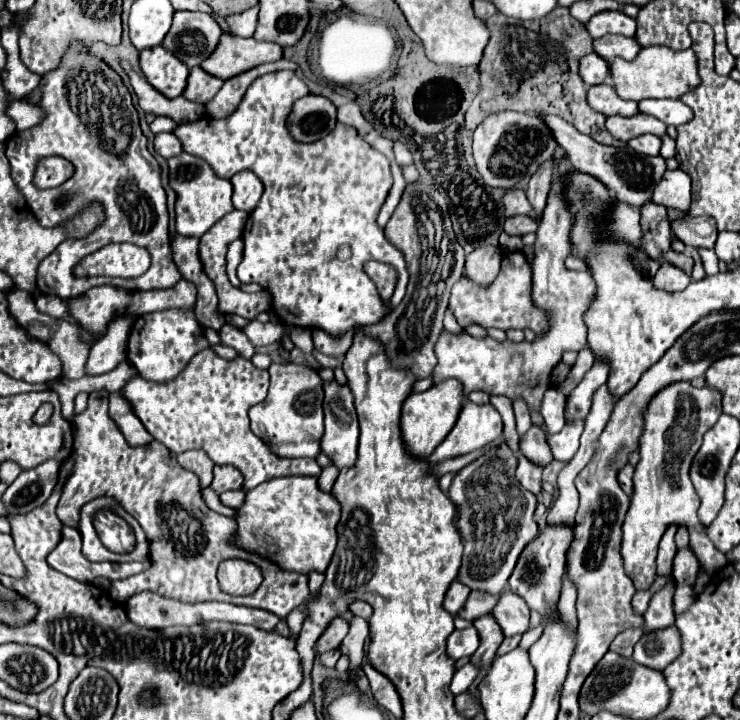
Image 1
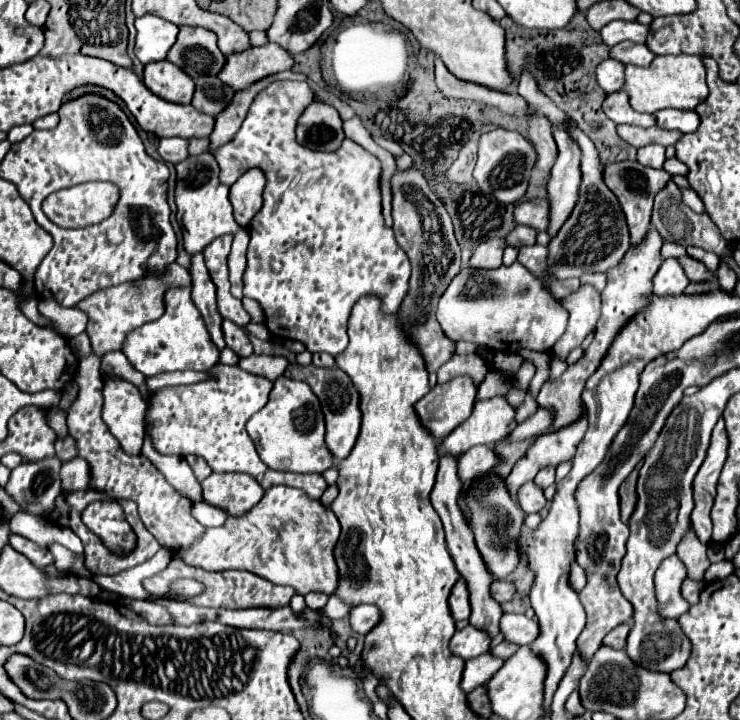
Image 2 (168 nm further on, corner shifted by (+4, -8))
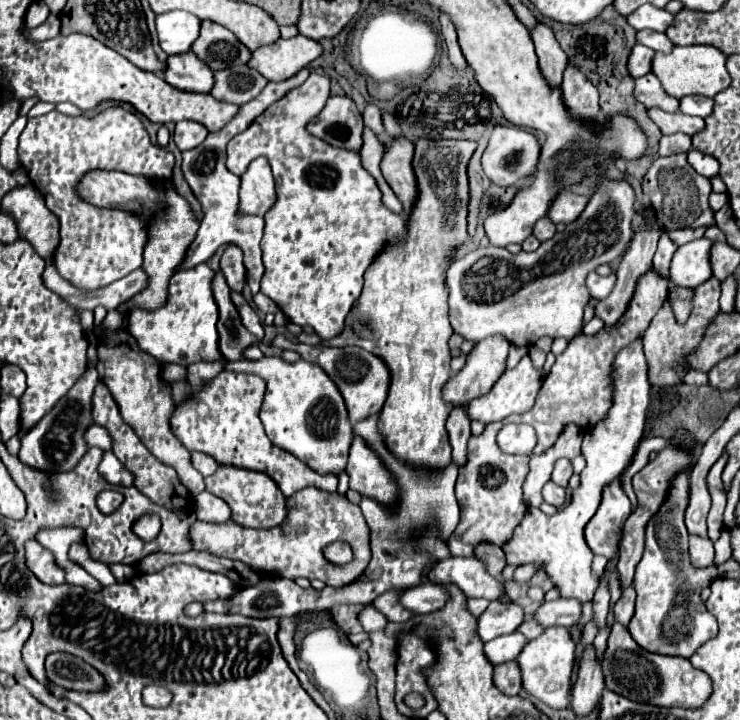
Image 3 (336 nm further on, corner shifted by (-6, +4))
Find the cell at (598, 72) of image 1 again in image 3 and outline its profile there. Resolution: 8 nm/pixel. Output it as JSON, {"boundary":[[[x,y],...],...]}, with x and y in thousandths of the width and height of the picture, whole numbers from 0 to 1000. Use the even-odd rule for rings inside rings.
{"boundary":[[[868,61],[857,64],[857,72],[851,75],[851,106],[865,108],[873,106],[876,100],[881,100],[881,81],[884,81],[884,69],[873,67]]]}

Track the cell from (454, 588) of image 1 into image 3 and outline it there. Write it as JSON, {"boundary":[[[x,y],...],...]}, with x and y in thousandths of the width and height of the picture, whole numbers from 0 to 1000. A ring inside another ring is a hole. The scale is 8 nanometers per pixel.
{"boundary":[[[603,775],[595,778],[578,797],[584,811],[614,811],[632,831],[676,833],[684,819],[681,814],[659,797],[657,786],[646,775]]]}

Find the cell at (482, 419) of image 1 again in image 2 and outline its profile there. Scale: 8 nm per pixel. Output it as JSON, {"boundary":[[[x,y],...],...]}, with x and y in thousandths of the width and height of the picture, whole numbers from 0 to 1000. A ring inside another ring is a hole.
{"boundary":[[[681,550],[651,556],[641,561],[632,583],[627,583],[614,600],[608,600],[595,617],[595,633],[622,633],[638,619],[665,619],[697,594],[695,567],[681,556]]]}

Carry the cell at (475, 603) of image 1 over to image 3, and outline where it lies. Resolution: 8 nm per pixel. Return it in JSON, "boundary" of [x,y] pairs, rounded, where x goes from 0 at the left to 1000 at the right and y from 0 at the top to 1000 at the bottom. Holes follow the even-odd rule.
{"boundary":[[[705,783],[697,789],[695,794],[695,806],[697,808],[716,808],[716,803],[727,794],[727,792],[735,792],[732,783]]]}

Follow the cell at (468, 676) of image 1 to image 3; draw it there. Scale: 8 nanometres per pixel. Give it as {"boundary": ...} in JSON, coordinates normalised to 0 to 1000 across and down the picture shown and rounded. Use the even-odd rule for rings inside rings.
{"boundary":[[[692,878],[692,881],[684,881],[684,883],[673,883],[662,892],[654,894],[654,906],[659,911],[659,917],[673,925],[673,922],[681,922],[681,919],[689,919],[695,917],[705,900],[714,894],[711,883],[705,883],[703,878]]]}

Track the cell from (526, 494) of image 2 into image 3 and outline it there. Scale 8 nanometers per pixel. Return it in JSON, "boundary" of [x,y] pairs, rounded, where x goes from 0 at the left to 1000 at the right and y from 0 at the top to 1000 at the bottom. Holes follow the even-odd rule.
{"boundary":[[[743,669],[743,672],[738,672],[738,678],[732,681],[732,689],[735,689],[735,694],[738,694],[741,700],[757,706],[757,703],[762,703],[762,697],[765,697],[765,678],[751,675],[749,669]]]}

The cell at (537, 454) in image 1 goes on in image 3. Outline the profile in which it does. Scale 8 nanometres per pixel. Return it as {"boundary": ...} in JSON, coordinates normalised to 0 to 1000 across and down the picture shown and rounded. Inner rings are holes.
{"boundary":[[[754,639],[754,644],[749,647],[749,656],[746,656],[746,669],[754,672],[754,675],[768,675],[768,667],[773,661],[773,644],[770,639]]]}

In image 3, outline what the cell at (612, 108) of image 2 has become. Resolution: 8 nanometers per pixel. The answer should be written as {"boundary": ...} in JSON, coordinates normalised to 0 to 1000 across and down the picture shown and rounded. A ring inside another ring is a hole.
{"boundary":[[[873,103],[859,111],[857,133],[862,139],[868,139],[868,144],[873,150],[886,147],[886,150],[895,150],[897,156],[916,156],[916,147],[919,147],[919,142],[914,136],[900,131],[900,125],[895,122],[895,117],[889,114],[889,108],[884,103]]]}

